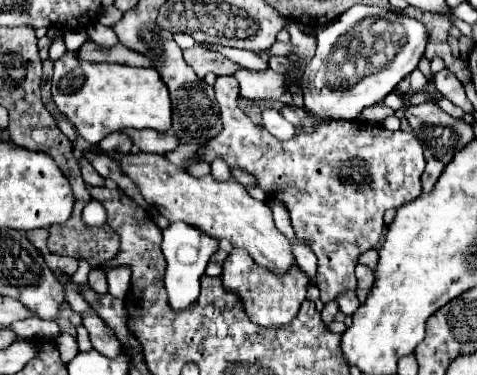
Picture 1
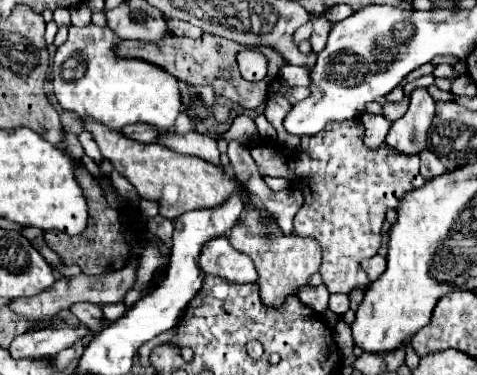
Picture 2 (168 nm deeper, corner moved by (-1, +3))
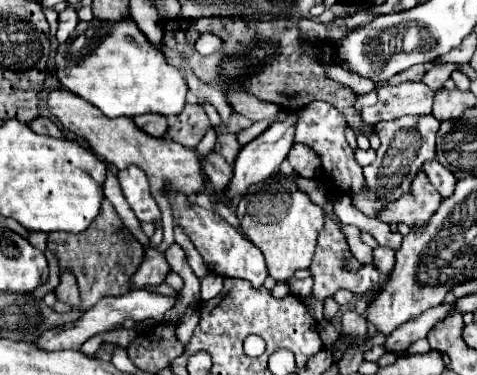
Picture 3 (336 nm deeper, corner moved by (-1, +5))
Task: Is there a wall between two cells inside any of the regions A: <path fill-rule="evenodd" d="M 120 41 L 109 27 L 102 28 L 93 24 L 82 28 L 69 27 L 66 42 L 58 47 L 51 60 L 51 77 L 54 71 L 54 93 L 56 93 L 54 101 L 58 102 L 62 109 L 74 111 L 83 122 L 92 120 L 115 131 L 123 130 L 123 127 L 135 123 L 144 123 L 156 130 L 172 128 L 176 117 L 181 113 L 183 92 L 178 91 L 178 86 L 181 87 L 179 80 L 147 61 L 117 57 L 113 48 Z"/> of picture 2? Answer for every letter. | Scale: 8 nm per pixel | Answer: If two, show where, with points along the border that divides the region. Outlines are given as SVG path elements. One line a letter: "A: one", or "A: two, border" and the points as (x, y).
A: one

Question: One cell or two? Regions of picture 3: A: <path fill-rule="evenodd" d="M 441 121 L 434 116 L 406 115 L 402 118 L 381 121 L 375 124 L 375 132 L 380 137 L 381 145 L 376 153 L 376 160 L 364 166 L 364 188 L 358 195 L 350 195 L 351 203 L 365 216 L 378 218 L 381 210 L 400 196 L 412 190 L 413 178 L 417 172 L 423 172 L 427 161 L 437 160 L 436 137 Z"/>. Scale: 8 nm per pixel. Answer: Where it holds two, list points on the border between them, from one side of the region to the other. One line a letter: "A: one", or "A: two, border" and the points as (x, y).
A: one

